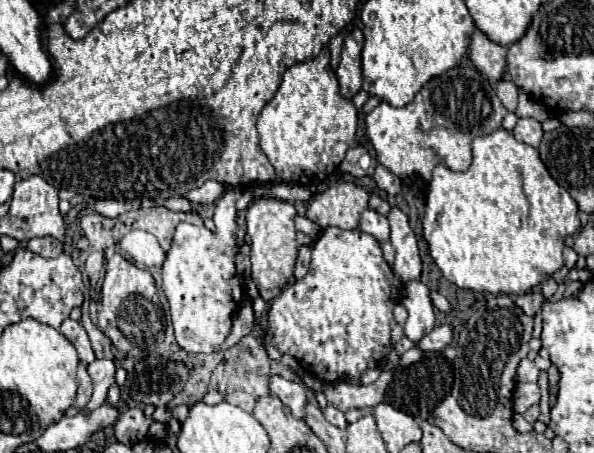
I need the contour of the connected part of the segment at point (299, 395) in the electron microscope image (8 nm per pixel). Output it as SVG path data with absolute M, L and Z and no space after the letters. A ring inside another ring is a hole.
M270 375L270 393L276 395L286 407L290 407L292 415L302 419L304 417L304 403L306 403L306 387L294 381L288 381L280 375Z

